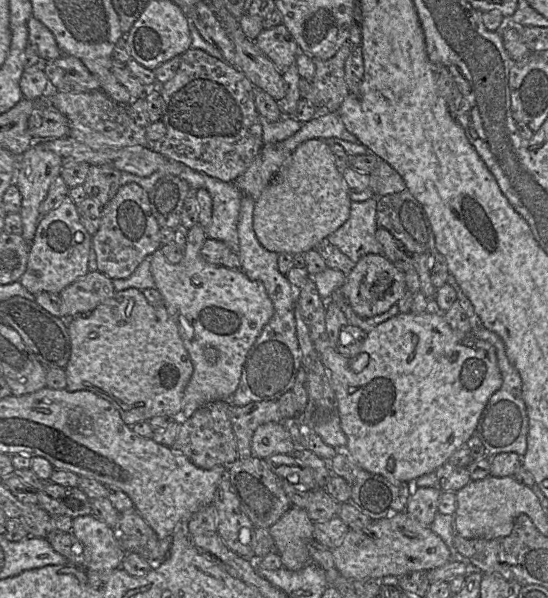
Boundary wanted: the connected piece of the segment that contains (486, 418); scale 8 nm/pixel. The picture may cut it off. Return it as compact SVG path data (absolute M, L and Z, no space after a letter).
M449 273L447 283L455 290L457 300L464 309L470 325L471 334L476 338L490 343L495 348L497 365L501 374L502 384L500 388L488 400L480 419L477 423L474 435L482 442L486 457L492 457L499 453L513 452L523 457L527 449L528 417L526 405L522 397L522 380L518 371L509 362L503 340L494 332L488 330L476 314L474 307L463 293L454 276Z

